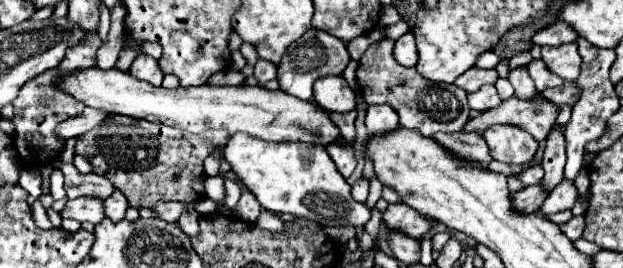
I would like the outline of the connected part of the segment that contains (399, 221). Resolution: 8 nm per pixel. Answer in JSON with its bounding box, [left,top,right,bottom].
[383,203,431,239]

